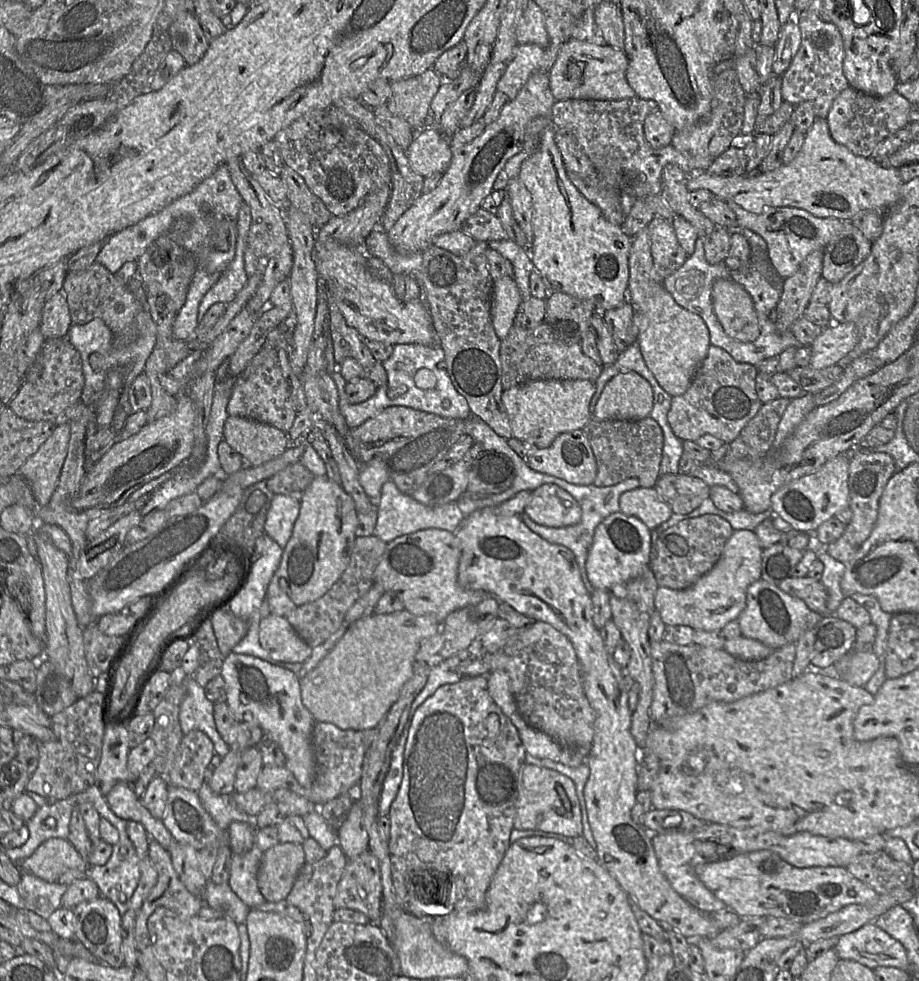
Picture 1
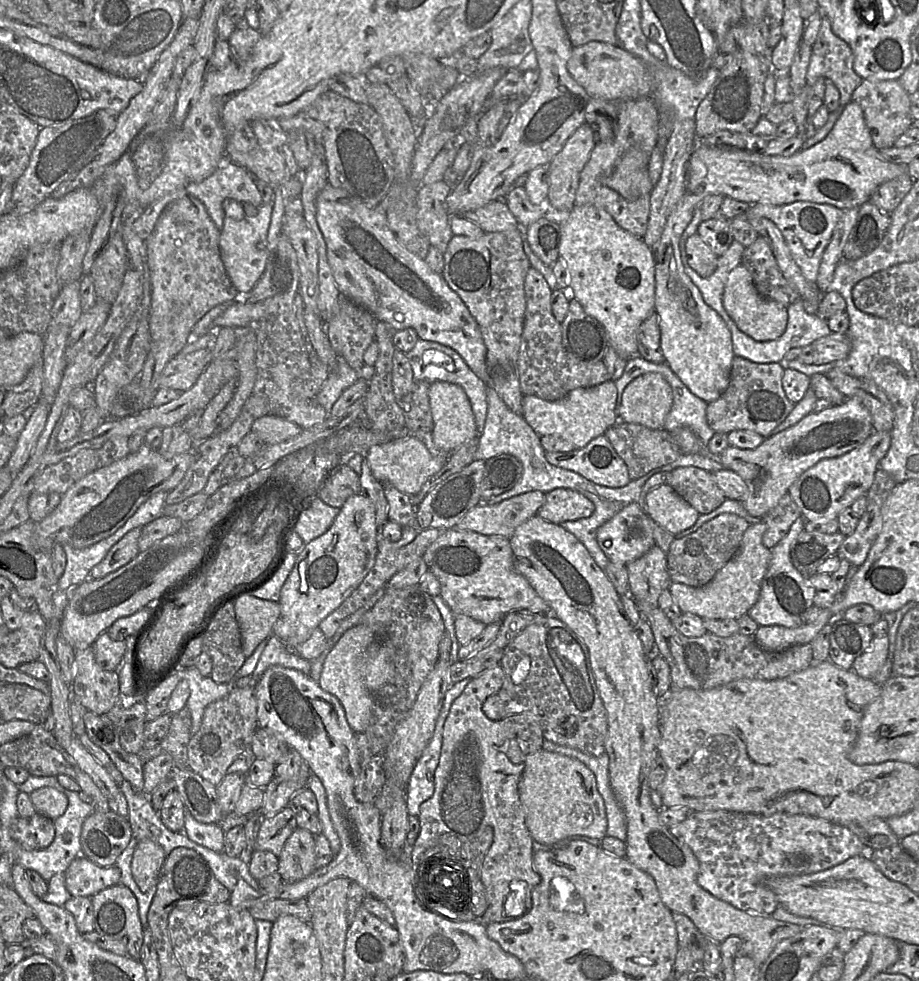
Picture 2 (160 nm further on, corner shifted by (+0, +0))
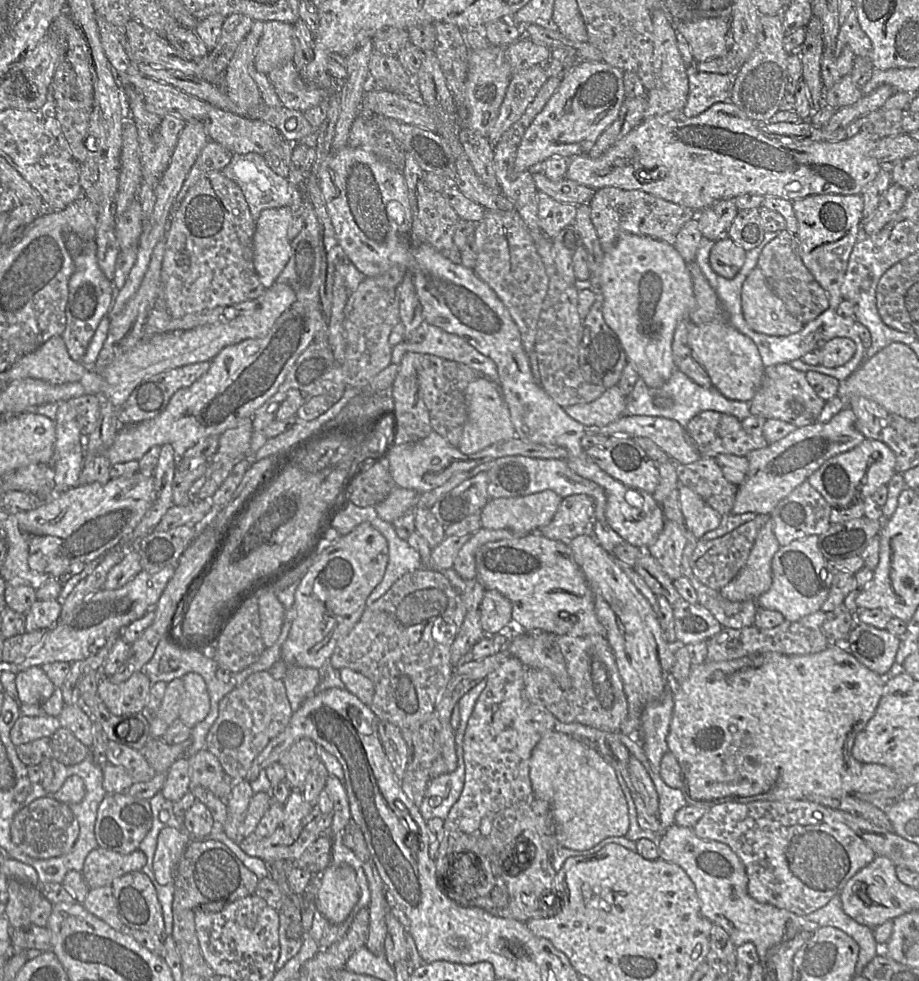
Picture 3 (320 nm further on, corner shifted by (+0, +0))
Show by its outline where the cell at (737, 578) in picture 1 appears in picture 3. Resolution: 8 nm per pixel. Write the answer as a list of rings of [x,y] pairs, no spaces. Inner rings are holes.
[[[770,519],[760,529],[745,566],[720,594],[730,601],[756,600],[772,583],[772,559],[780,548]]]

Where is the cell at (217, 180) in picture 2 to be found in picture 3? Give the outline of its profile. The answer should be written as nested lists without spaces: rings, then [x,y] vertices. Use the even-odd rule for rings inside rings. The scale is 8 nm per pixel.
[[[256,153],[234,156],[230,164],[222,169],[241,188],[254,219],[266,209],[289,207],[293,200],[300,200],[298,188],[277,175],[267,164],[264,156]]]

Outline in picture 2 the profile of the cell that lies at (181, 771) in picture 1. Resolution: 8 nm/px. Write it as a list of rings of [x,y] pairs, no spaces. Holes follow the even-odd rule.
[[[231,686],[231,692],[225,698],[209,704],[205,709],[201,726],[188,744],[186,767],[214,786],[219,785],[234,761],[251,756],[251,742],[258,728],[254,688]]]

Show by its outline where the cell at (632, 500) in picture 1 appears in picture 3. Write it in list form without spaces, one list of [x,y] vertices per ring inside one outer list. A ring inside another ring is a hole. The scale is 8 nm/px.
[[[679,486],[679,502],[686,531],[700,539],[704,534],[716,529],[722,515],[709,506],[699,495],[685,486]]]

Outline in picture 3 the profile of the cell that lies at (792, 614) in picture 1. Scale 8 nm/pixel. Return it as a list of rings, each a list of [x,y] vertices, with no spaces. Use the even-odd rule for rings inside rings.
[[[810,535],[781,546],[772,559],[772,583],[769,589],[757,599],[761,608],[776,610],[783,614],[785,621],[795,622],[803,617],[819,611],[826,600],[832,582],[832,568],[818,548],[818,535]]]

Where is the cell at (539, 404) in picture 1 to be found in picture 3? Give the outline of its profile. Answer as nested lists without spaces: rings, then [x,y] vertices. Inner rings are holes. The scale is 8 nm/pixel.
[[[618,387],[606,389],[596,400],[565,408],[572,419],[587,427],[602,427],[617,420],[625,411],[626,397]]]

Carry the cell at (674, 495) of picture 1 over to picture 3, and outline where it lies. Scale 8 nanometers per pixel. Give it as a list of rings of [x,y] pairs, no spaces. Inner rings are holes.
[[[702,457],[693,463],[678,464],[676,472],[679,485],[695,492],[722,516],[731,513],[738,486],[724,477],[715,458]]]

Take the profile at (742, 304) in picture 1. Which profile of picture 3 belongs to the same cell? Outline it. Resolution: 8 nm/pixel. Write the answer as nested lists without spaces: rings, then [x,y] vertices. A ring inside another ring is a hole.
[[[754,268],[743,283],[741,306],[749,327],[765,335],[788,336],[804,326],[773,293],[759,268]]]

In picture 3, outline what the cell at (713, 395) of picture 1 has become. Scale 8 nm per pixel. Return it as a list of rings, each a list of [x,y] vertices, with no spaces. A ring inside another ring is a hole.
[[[782,363],[765,367],[762,384],[749,402],[749,410],[754,416],[779,419],[802,427],[818,421],[825,403],[807,381],[805,372],[793,368],[789,363]]]

